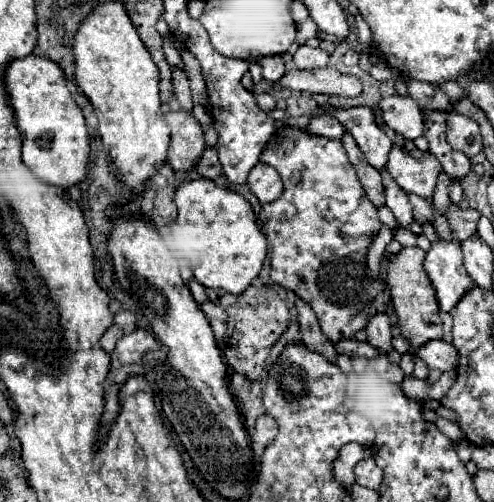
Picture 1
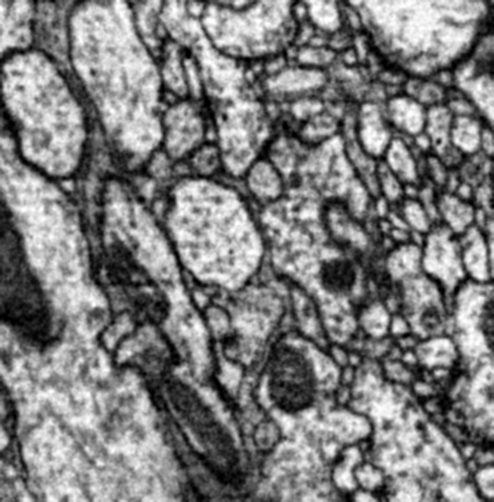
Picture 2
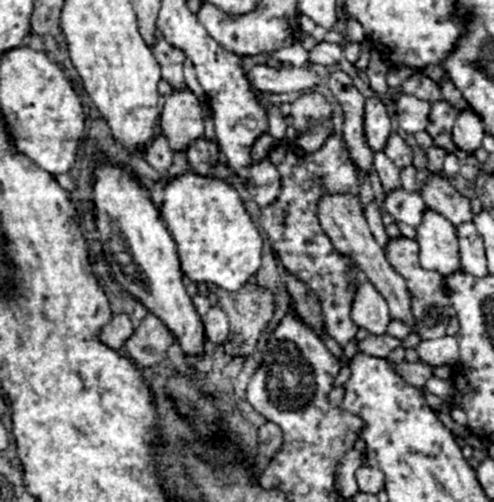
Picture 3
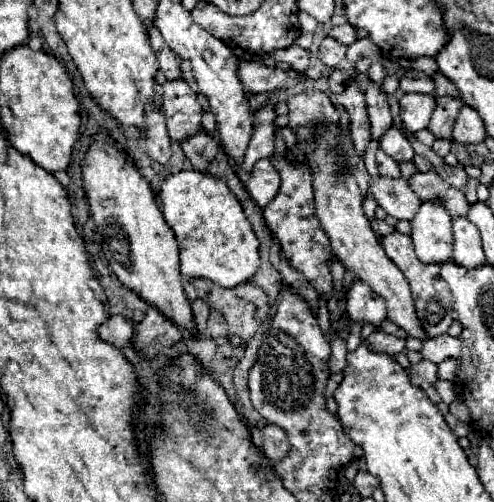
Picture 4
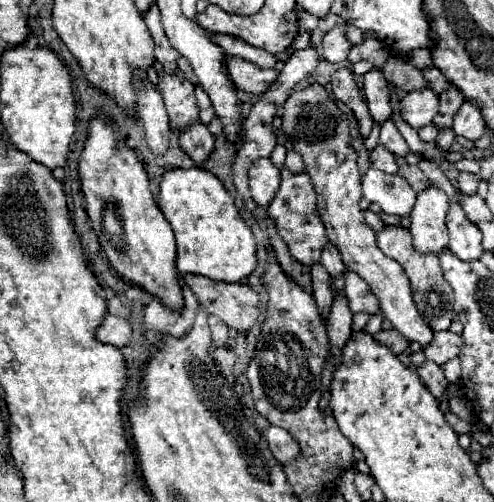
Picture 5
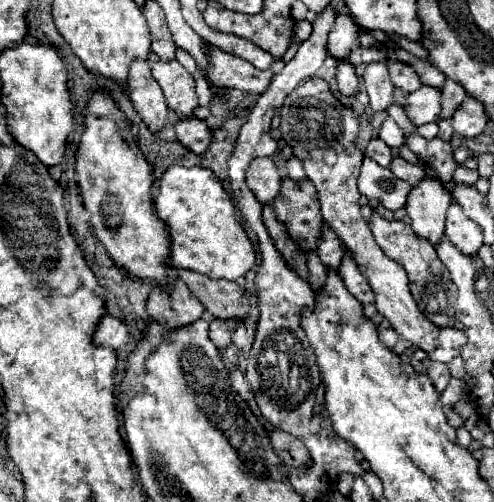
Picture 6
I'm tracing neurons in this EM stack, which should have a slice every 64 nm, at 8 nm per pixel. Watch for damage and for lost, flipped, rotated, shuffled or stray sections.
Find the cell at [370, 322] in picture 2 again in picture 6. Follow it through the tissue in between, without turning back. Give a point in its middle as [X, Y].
[355, 284]

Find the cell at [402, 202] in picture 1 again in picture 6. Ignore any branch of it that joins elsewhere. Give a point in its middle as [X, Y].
[377, 149]

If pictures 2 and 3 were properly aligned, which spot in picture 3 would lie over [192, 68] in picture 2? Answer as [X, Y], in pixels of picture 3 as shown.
[192, 68]

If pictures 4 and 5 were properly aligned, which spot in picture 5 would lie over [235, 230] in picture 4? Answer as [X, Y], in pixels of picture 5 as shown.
[235, 230]

